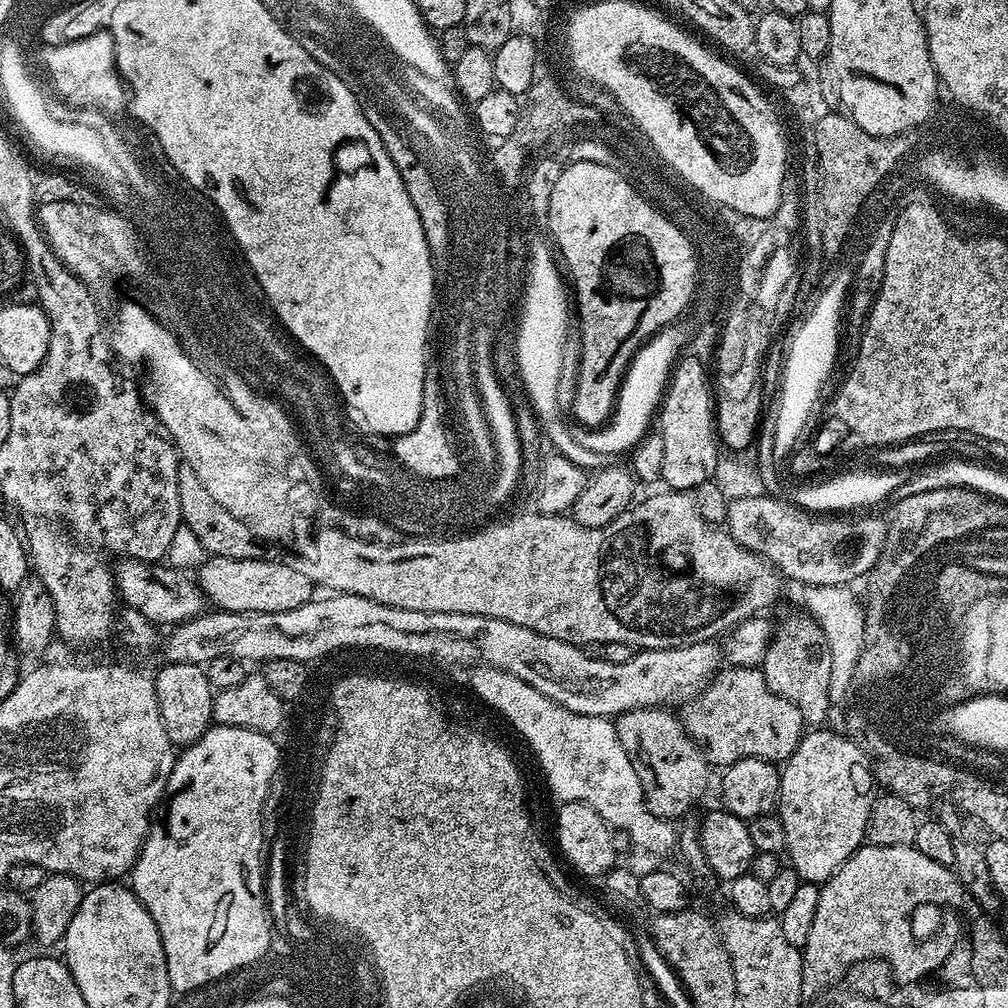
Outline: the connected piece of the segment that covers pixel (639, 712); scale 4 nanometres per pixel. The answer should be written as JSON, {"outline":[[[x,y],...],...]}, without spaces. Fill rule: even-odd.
{"outline":[[[663,707],[635,708],[632,712],[623,712],[615,717],[615,728],[618,741],[625,748],[634,770],[641,780],[641,788],[644,791],[645,806],[656,816],[664,820],[675,821],[675,816],[683,817],[688,807],[703,794],[708,788],[708,771],[710,765],[704,758],[699,746],[688,736],[688,731],[675,715],[672,716]]]}

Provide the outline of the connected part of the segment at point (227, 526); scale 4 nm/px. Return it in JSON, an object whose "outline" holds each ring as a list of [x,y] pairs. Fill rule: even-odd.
{"outline":[[[181,466],[178,470],[178,506],[183,527],[194,530],[194,535],[197,536],[198,542],[202,542],[208,556],[235,560],[265,559],[266,552],[263,548],[265,545],[262,540],[254,535],[250,526],[246,526],[246,522],[234,518],[230,510],[218,506],[218,502],[210,498],[210,490],[206,490],[206,486],[198,482],[198,474],[194,474],[194,470],[187,466]]]}

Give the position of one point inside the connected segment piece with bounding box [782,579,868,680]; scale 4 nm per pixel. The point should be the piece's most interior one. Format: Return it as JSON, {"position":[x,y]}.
{"position":[833,607]}

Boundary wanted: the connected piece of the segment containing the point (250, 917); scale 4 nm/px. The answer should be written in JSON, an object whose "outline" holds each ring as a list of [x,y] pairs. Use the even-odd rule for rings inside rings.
{"outline":[[[216,724],[208,727],[194,743],[187,745],[177,755],[174,766],[170,770],[170,778],[164,787],[164,794],[160,797],[152,818],[152,824],[148,828],[148,836],[144,845],[140,848],[140,857],[136,859],[136,865],[130,873],[130,887],[132,893],[140,899],[142,906],[154,918],[154,926],[158,926],[158,934],[162,938],[162,950],[166,958],[166,970],[168,981],[173,993],[183,994],[193,992],[207,984],[212,976],[218,976],[221,972],[227,972],[235,968],[237,964],[244,964],[252,960],[252,957],[260,955],[268,941],[268,928],[264,923],[263,904],[260,902],[265,895],[265,869],[266,869],[266,845],[264,846],[264,816],[260,811],[264,808],[264,799],[272,788],[272,779],[280,768],[280,748],[275,744],[271,735],[245,728],[234,726],[222,726]]]}

